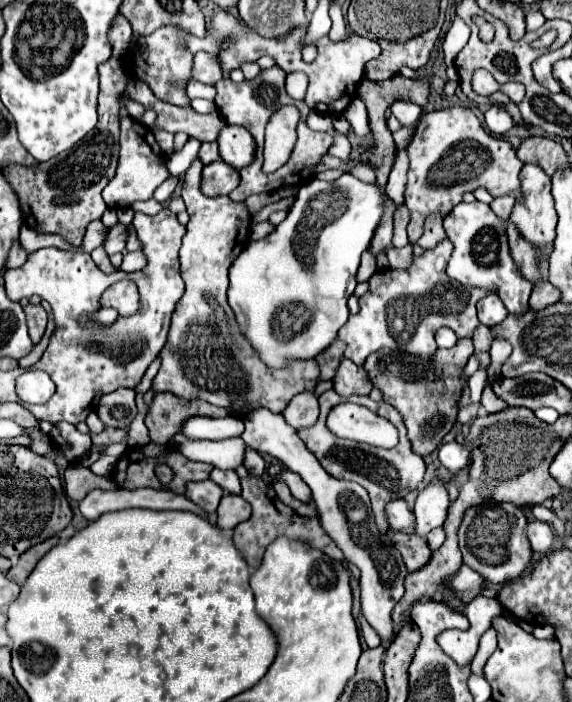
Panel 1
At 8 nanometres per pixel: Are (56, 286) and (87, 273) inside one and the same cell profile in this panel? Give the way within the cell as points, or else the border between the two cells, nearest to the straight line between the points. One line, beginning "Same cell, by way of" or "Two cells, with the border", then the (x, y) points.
Same cell, by way of (71, 286)

